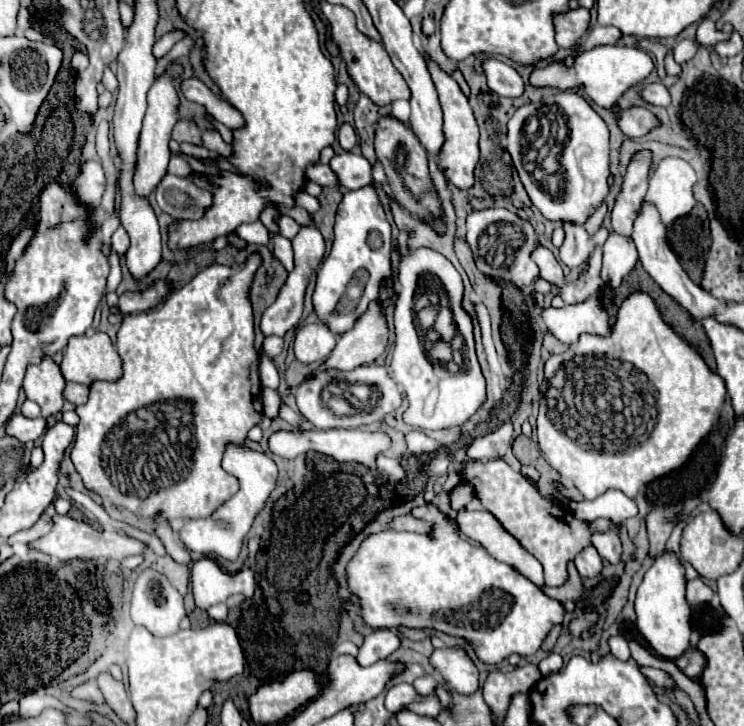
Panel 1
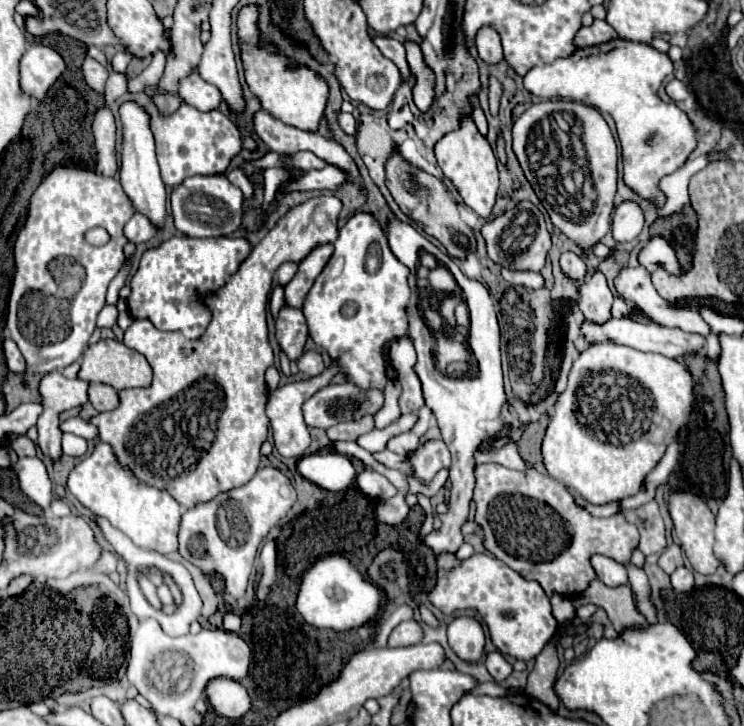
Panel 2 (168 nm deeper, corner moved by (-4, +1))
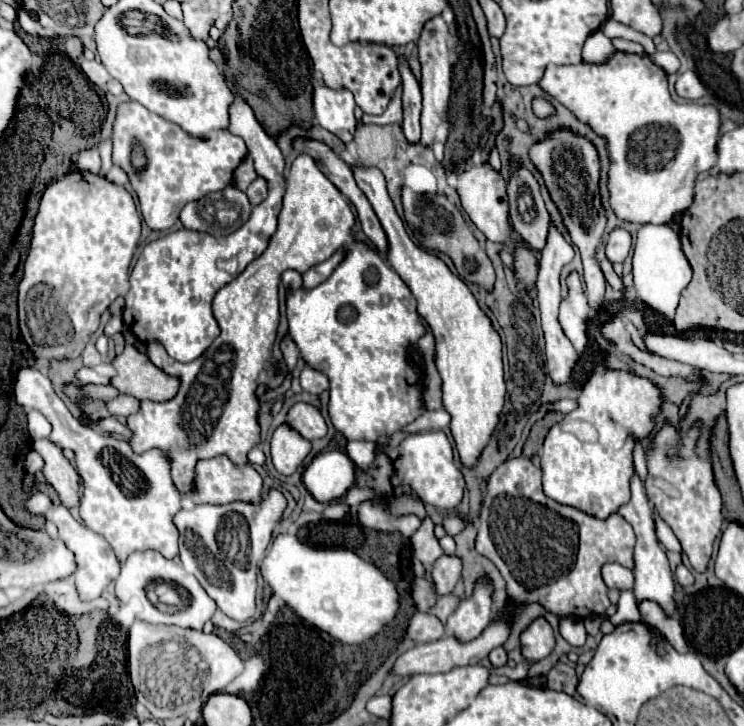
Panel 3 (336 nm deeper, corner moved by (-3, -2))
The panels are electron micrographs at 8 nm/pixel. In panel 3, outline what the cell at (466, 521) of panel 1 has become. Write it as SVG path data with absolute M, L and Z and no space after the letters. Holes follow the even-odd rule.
M563 618L559 624L559 632L561 636L571 644L571 646L583 646L587 632L583 626L583 620L571 620L571 618Z

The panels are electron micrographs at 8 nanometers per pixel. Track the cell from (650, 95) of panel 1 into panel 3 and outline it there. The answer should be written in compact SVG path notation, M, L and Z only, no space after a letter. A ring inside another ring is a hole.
M687 70L687 72L679 74L675 90L685 100L699 100L707 92L707 88L703 86L703 82L695 70Z

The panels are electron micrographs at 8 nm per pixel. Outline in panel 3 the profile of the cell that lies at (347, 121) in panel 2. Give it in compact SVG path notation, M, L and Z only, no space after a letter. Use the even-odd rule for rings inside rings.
M317 84L313 90L313 112L321 128L329 130L343 142L351 142L357 120L353 116L355 100L347 88L329 88Z

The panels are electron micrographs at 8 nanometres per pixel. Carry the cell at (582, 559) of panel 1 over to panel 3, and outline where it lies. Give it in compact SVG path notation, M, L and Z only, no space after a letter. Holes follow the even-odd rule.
M617 562L603 566L603 580L605 580L607 588L617 588L617 590L633 588L633 572Z

